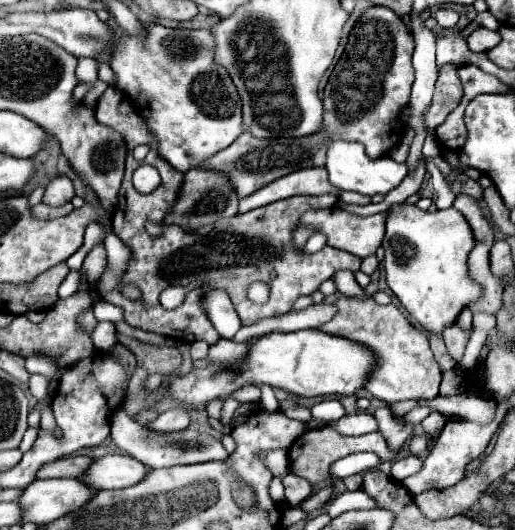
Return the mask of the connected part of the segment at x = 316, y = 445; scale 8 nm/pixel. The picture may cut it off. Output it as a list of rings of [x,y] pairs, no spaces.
[[[325,426],[325,428],[317,428],[317,430],[307,430],[307,432],[303,432],[303,436],[299,436],[293,442],[293,446],[289,448],[289,470],[295,476],[309,480],[311,484],[317,484],[321,480],[331,478],[331,464],[333,462],[337,462],[339,458],[353,454],[353,452],[375,452],[375,454],[379,454],[381,460],[397,458],[397,454],[387,448],[387,442],[379,432],[369,432],[363,436],[341,436],[333,428]]]

